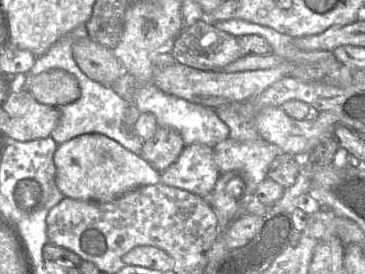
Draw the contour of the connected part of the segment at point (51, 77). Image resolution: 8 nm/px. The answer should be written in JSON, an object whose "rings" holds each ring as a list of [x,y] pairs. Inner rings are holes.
{"rings":[[[50,69],[34,76],[26,75],[25,88],[40,103],[60,107],[81,96],[76,77],[62,69]]]}

